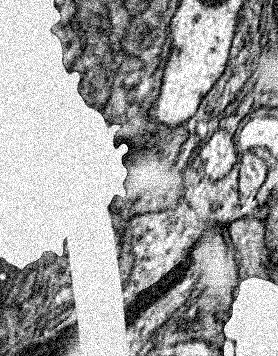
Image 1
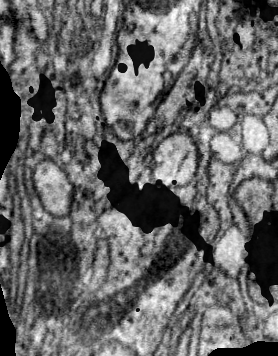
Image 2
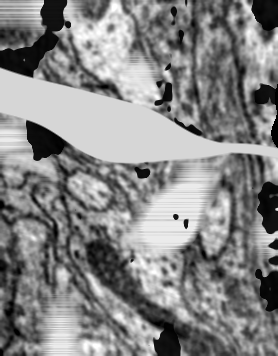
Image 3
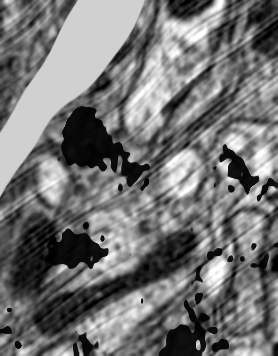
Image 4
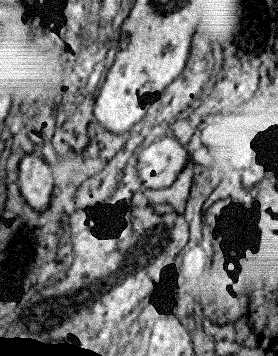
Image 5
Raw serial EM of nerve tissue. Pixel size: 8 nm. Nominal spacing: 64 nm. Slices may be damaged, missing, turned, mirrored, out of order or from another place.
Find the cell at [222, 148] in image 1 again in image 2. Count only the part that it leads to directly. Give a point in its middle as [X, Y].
[173, 162]

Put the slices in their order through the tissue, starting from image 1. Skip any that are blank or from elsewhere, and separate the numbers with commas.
1, 3, 5, 4, 2

